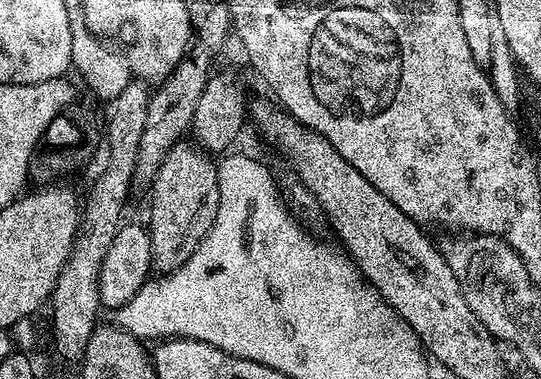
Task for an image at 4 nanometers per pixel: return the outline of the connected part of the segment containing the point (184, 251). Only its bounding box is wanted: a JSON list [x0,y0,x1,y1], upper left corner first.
[146,142,220,274]

